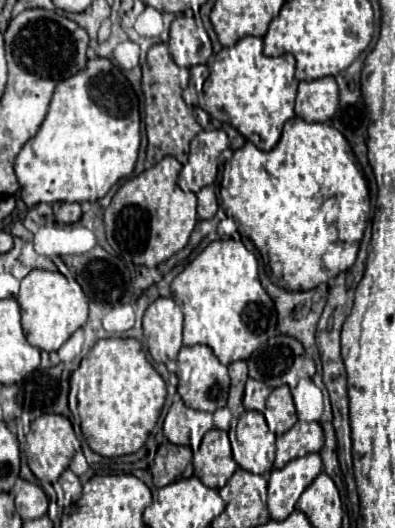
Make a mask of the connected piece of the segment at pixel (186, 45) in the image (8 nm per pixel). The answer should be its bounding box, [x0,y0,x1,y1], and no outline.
[170,16,212,68]

